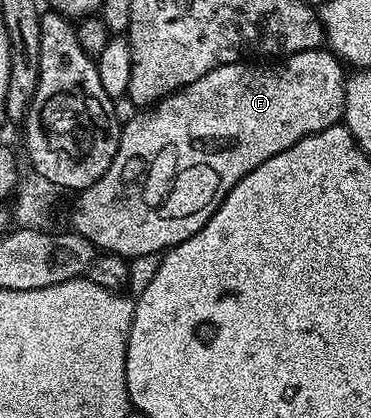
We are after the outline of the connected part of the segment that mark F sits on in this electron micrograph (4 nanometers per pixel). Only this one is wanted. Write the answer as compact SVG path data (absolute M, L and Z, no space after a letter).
M328 48L298 52L291 54L286 59L272 60L267 64L253 64L251 61L245 60L214 68L210 72L206 72L206 76L202 76L202 80L194 80L194 84L175 90L155 106L141 109L131 120L123 123L118 140L118 152L114 152L114 160L110 160L110 168L106 168L106 172L102 172L102 176L98 180L94 180L94 184L90 184L85 190L79 191L75 195L76 203L72 206L71 229L84 236L86 240L92 241L97 251L121 254L123 258L129 260L147 254L167 252L173 246L182 244L182 240L190 240L190 236L197 234L206 224L206 220L210 220L210 216L214 216L214 212L222 204L222 200L228 195L230 188L234 188L234 184L238 184L238 180L242 180L242 176L254 172L254 168L258 168L258 164L262 164L265 160L270 160L270 156L278 156L278 152L286 152L286 148L298 144L298 140L302 140L314 132L322 132L322 128L335 126L343 119L344 84L346 81L346 73L344 74L343 69L345 70L345 67L342 65L341 59L337 58Z

